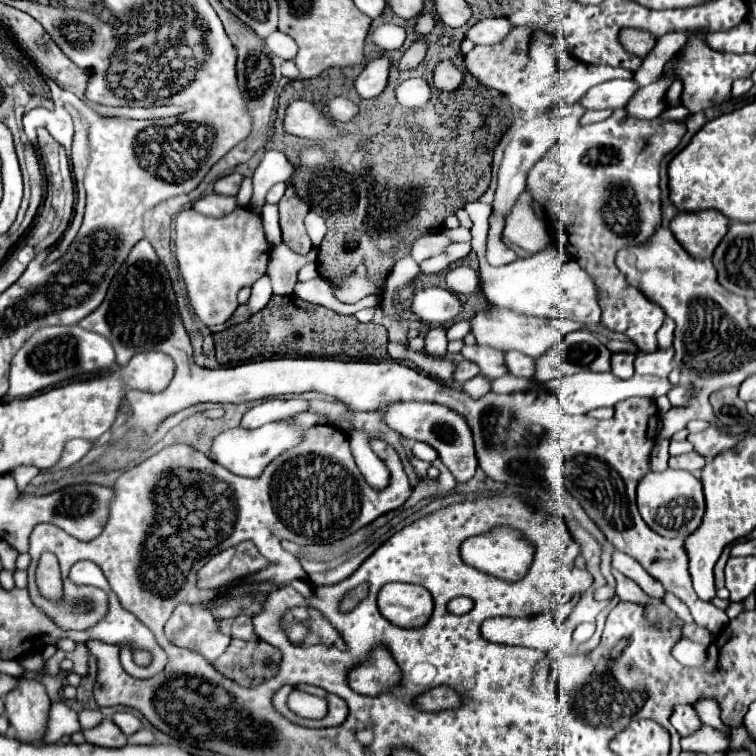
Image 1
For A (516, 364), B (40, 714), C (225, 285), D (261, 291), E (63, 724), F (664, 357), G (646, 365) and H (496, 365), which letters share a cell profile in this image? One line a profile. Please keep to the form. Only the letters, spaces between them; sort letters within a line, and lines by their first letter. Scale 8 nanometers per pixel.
A
B
C
D
E
F G
H

